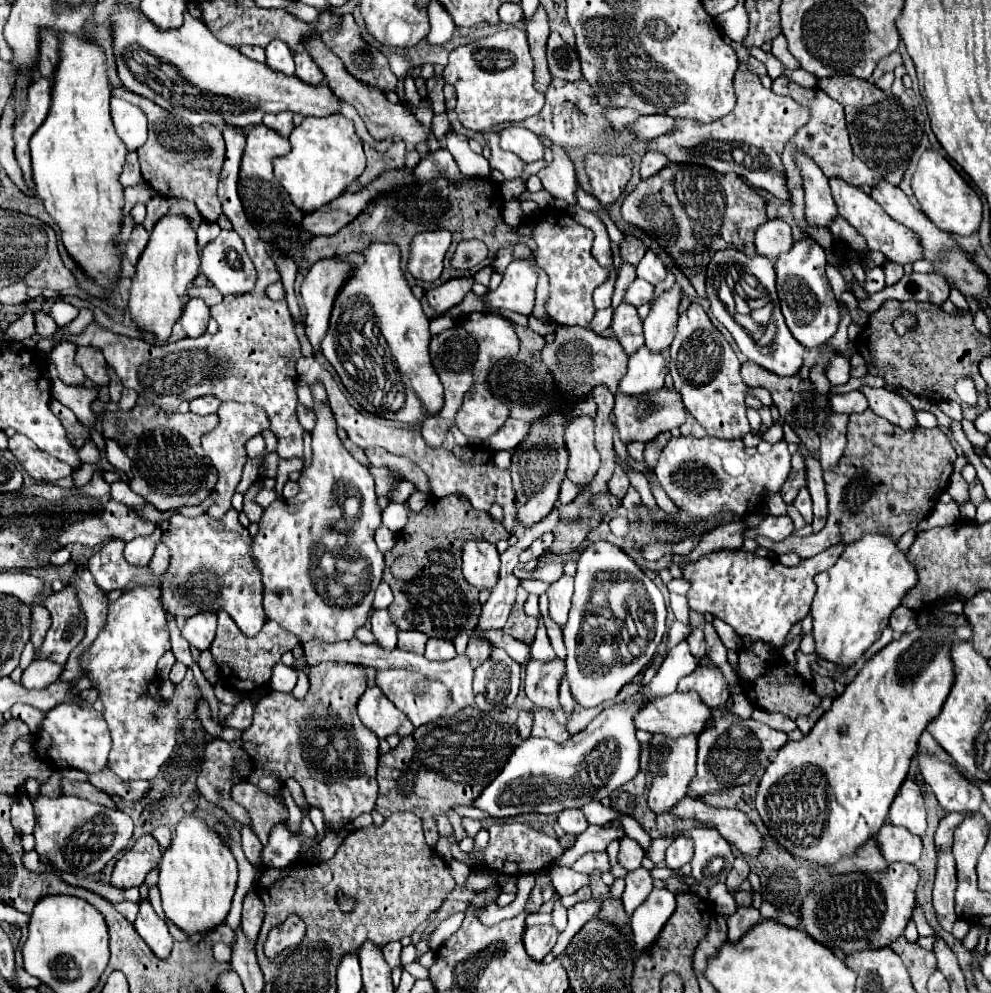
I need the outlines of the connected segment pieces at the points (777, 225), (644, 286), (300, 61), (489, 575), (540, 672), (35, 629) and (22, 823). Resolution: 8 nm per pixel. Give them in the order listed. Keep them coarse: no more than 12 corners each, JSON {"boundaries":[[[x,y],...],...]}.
{"boundaries":[[[769,220],[755,232],[755,250],[777,258],[793,244],[791,226]],[[635,278],[623,302],[641,306],[651,300],[653,286]],[[307,50],[295,52],[295,76],[321,84],[323,72]],[[485,540],[463,544],[463,576],[493,588],[499,552]],[[529,662],[525,694],[535,706],[559,704],[565,662]],[[41,604],[31,608],[31,642],[45,640],[51,616]],[[29,796],[11,806],[11,822],[19,834],[31,834],[35,812]]]}

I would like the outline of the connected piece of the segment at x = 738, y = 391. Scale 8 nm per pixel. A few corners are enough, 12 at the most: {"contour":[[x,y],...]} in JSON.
{"contour":[[693,302],[669,374],[707,436],[751,432],[741,364]]}

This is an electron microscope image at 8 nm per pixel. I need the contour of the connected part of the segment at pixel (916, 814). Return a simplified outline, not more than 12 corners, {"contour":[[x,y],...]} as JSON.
{"contour":[[905,780],[889,810],[889,822],[917,836],[927,830],[919,786]]}

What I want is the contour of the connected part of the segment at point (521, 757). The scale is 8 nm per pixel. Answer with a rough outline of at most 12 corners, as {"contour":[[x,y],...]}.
{"contour":[[681,642],[635,698],[557,744],[523,740],[475,800],[557,814],[639,772],[633,714],[699,660]]}

